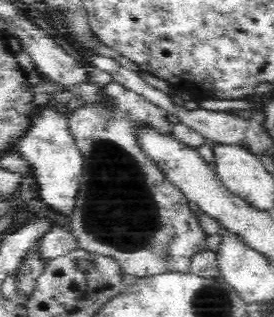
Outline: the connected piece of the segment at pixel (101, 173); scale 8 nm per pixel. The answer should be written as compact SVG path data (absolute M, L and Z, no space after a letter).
M115 82L104 86L101 96L75 102L66 110L67 130L71 131L71 138L84 162L78 203L68 229L71 238L75 239L75 247L96 258L111 259L122 275L131 274L142 279L168 272L189 274L194 256L209 251L209 234L201 227L197 214L191 212L189 198L169 182L159 165L142 147L143 131L155 131L163 138L174 139L174 124L167 119L169 113L158 105L152 105L142 94Z

